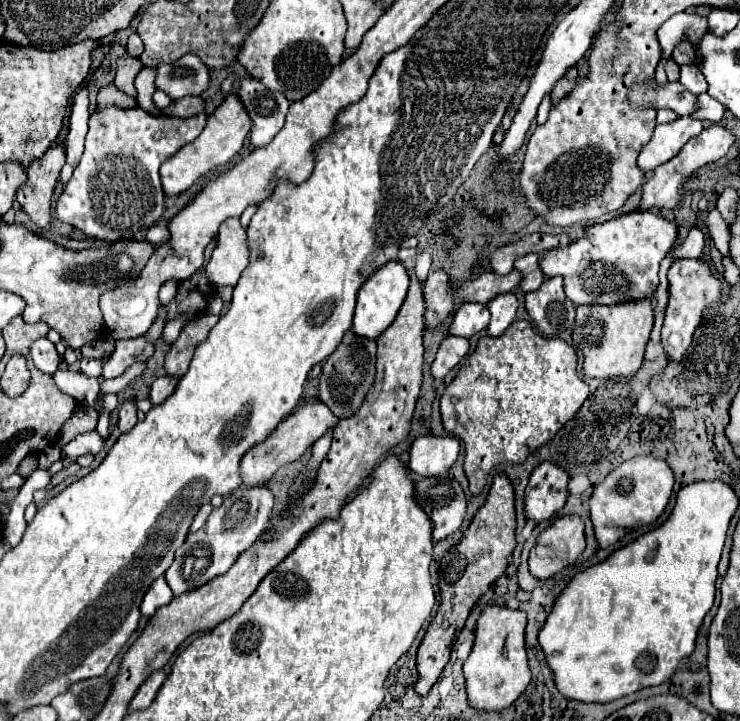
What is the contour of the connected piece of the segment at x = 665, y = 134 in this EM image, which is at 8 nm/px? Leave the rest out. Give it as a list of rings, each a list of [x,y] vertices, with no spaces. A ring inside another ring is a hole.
[[[680,116],[670,124],[656,126],[652,140],[642,148],[638,156],[638,168],[644,172],[644,176],[648,176],[660,164],[672,160],[688,142],[688,138],[698,136],[702,128],[702,122],[690,116]]]

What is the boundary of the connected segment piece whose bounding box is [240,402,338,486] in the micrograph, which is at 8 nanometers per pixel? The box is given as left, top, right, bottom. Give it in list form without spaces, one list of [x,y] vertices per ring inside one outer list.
[[[322,402],[300,406],[292,416],[288,416],[284,422],[280,422],[280,426],[264,442],[258,442],[256,446],[252,446],[248,450],[248,454],[242,456],[242,460],[240,460],[242,482],[250,484],[250,486],[268,482],[278,468],[282,468],[288,462],[298,460],[306,452],[306,448],[312,446],[330,426],[336,426],[336,422],[338,422],[338,418]]]

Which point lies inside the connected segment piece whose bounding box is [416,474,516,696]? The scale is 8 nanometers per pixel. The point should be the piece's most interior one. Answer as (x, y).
(466, 572)

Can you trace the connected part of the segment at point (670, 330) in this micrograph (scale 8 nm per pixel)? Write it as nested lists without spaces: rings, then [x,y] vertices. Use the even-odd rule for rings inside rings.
[[[684,258],[676,260],[670,266],[668,282],[670,282],[670,300],[668,300],[668,308],[666,308],[664,326],[662,326],[662,348],[664,348],[664,354],[668,360],[680,362],[692,342],[694,330],[698,328],[704,310],[720,302],[722,282],[714,276],[708,262]]]

